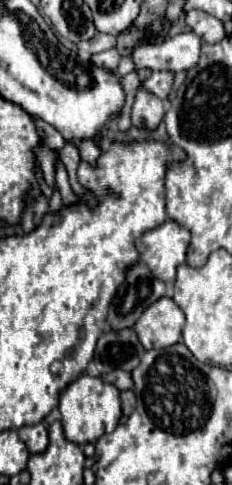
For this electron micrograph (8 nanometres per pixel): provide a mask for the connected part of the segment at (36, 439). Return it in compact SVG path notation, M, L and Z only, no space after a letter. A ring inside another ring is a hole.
M35 423L35 425L25 425L21 427L19 431L19 437L21 441L27 445L27 449L31 453L41 453L45 451L47 443L49 443L49 433L47 433L47 427L43 423Z

